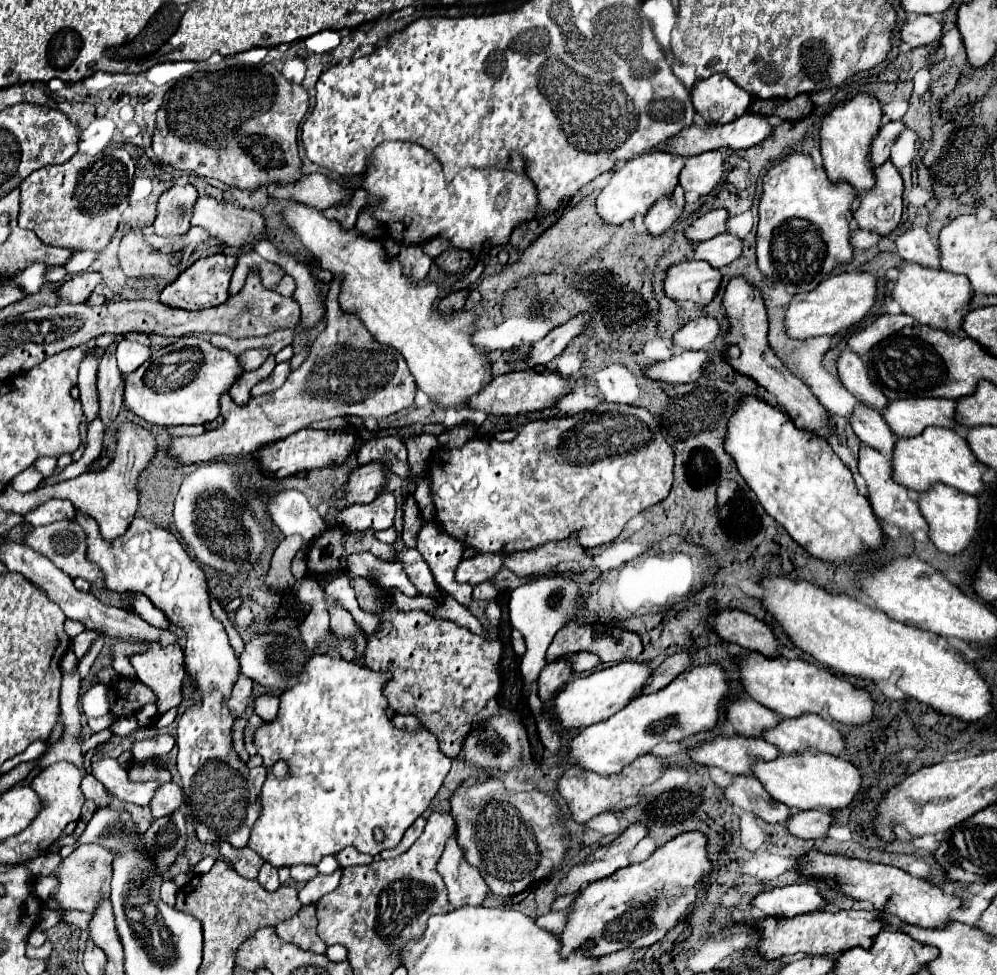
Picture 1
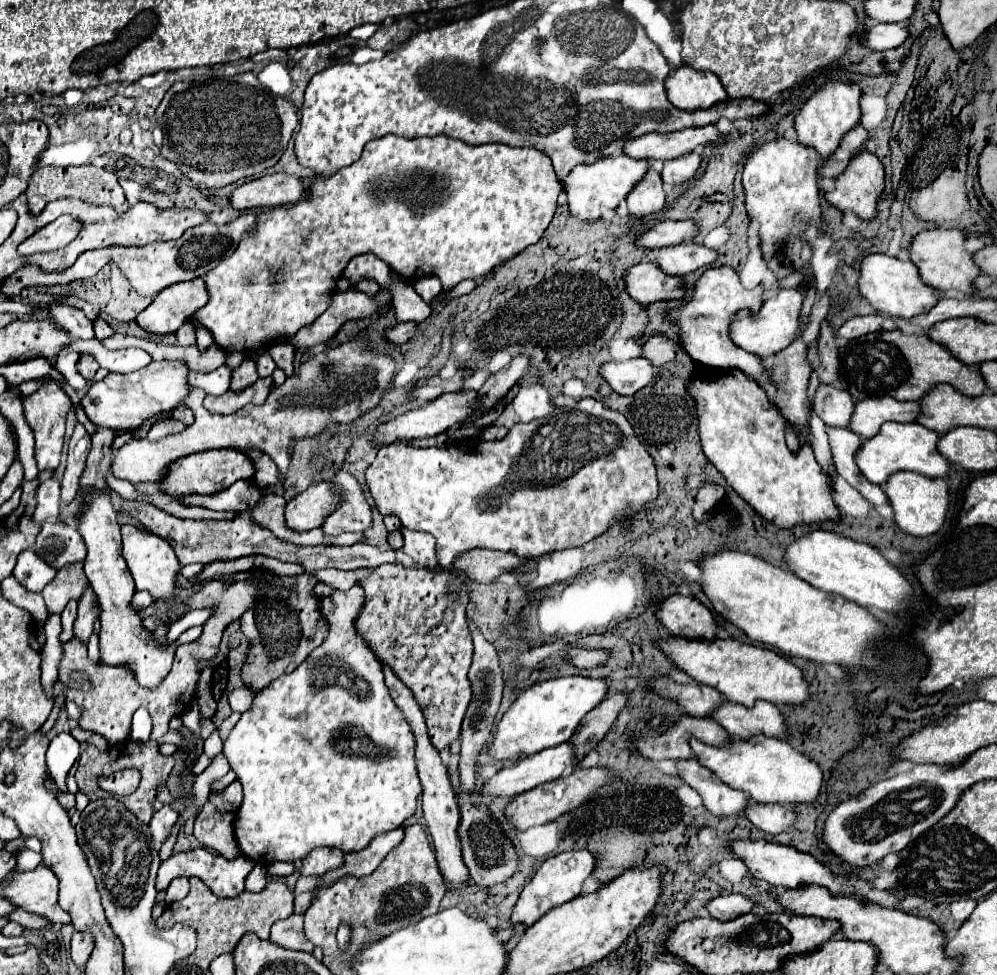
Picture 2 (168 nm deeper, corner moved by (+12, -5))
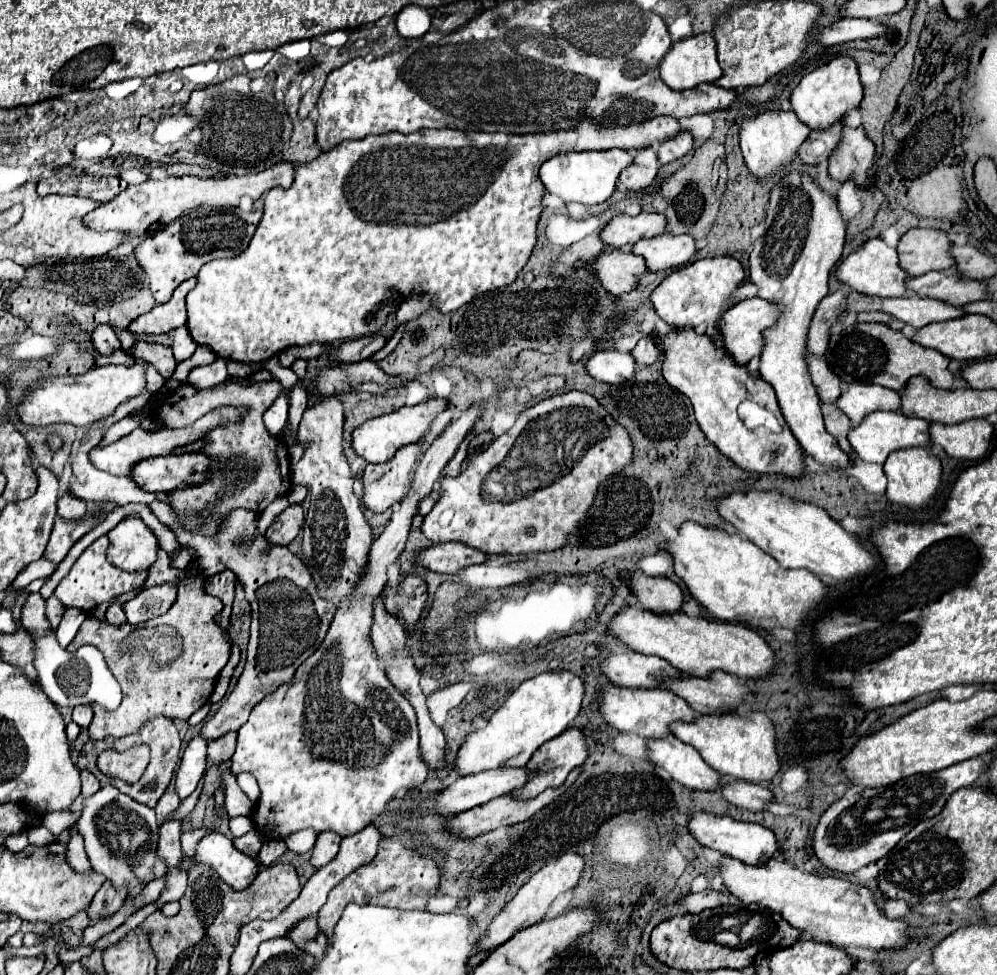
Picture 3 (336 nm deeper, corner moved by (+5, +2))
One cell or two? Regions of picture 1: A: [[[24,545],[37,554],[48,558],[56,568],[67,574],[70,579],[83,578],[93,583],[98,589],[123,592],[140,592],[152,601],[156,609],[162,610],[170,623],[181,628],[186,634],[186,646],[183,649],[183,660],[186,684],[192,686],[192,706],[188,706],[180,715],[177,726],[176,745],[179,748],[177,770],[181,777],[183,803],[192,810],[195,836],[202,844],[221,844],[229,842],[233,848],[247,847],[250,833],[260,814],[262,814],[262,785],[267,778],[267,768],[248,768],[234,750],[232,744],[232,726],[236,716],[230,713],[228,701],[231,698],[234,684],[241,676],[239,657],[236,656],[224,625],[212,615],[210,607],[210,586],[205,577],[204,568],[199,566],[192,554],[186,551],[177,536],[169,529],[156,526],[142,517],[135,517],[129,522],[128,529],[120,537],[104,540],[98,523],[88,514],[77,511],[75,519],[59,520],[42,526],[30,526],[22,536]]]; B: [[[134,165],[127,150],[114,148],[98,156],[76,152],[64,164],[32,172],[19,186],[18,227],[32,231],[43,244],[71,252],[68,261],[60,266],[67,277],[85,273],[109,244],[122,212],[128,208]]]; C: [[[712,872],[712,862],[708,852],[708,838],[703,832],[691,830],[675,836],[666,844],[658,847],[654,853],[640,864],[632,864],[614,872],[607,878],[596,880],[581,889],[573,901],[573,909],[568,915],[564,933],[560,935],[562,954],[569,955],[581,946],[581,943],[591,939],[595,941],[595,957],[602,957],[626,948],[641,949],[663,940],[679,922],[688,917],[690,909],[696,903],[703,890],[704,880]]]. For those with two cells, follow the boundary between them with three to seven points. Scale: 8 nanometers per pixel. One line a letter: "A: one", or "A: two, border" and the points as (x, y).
A: two, border (75, 519), (84, 535), (84, 555), (100, 571), (101, 580), (105, 587)
B: two, border (71, 253), (83, 252), (85, 250), (98, 253)
C: one

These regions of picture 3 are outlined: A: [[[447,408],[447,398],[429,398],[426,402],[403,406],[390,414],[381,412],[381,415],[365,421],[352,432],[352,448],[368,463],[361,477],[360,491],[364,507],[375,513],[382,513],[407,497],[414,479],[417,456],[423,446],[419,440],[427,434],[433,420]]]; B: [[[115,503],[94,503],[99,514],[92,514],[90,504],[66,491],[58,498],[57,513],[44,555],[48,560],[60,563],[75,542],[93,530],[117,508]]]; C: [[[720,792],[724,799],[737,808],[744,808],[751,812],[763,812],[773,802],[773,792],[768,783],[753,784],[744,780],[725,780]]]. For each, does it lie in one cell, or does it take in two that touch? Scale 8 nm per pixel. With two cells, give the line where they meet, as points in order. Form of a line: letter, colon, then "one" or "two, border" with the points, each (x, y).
A: two, border (418, 442), (404, 444), (386, 461), (368, 463)
B: two, border (89, 511), (78, 519), (58, 516)
C: one

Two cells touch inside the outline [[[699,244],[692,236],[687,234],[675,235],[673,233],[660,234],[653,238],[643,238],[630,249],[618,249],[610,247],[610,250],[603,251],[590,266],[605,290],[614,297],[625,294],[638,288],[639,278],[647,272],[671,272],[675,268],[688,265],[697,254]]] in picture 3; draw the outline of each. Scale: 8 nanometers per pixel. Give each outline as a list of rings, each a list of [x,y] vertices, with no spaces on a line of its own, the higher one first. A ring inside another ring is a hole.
[[[666,233],[643,238],[630,249],[632,254],[643,257],[650,272],[666,273],[688,265],[697,254],[699,244],[687,234]]]
[[[610,247],[590,266],[605,290],[614,297],[638,288],[639,278],[649,272],[643,257],[625,248]]]

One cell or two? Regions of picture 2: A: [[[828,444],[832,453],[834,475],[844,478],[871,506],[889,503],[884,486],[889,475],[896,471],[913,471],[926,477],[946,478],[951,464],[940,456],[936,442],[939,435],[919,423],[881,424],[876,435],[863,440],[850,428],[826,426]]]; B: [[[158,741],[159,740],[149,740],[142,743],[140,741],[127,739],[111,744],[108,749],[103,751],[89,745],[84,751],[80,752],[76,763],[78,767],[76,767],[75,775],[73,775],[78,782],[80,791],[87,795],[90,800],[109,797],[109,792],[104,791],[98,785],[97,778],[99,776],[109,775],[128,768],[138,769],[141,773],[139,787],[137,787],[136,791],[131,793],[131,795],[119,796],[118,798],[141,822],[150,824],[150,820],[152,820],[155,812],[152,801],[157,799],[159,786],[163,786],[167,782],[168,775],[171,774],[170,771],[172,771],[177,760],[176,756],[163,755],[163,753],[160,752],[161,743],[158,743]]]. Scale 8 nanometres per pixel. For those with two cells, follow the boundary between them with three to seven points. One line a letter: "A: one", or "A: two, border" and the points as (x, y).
A: two, border (863, 440), (855, 450), (855, 464), (866, 478), (883, 487)
B: one

